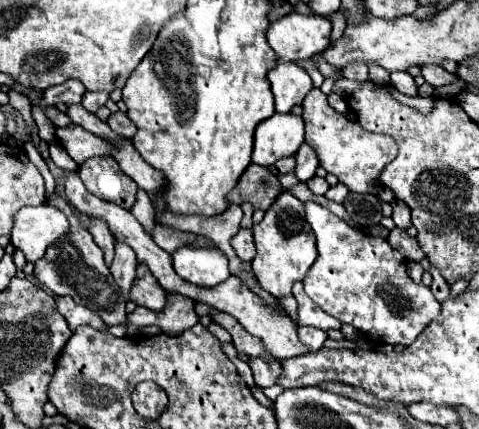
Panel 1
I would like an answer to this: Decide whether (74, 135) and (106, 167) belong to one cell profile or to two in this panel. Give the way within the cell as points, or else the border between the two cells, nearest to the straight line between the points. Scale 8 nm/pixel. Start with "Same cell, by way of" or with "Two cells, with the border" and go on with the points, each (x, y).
Two cells, with the border (79, 164), (84, 163), (84, 161), (86, 159), (89, 159), (90, 157), (112, 156)

